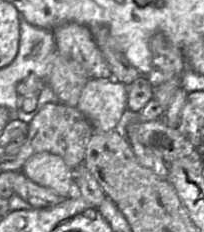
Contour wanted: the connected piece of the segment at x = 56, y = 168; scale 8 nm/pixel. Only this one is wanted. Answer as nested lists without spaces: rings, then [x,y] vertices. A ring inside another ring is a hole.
[[[37,153],[24,163],[22,172],[38,185],[52,189],[62,197],[73,195],[74,169],[58,155]]]

